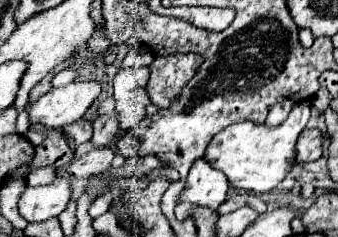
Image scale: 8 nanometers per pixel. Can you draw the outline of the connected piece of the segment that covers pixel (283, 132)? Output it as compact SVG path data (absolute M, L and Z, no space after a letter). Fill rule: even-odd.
M299 101L291 109L289 117L277 127L269 127L267 123L253 123L253 121L233 123L221 133L217 133L217 137L213 137L213 141L207 147L205 159L215 169L223 171L229 183L237 189L247 189L257 193L271 191L287 177L287 173L295 165L297 137L305 129L307 121L309 121L309 101Z

